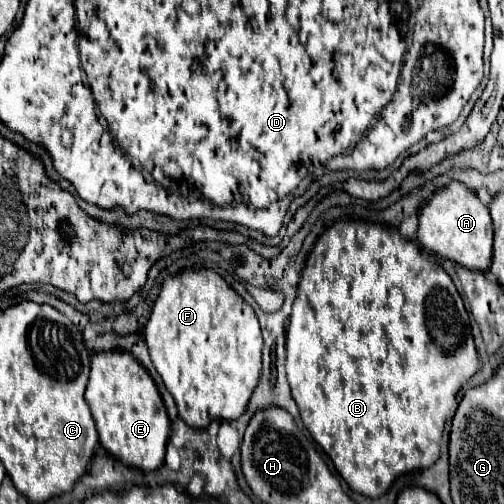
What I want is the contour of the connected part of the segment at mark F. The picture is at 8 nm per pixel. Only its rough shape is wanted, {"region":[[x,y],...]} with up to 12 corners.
{"region":[[213,270],[169,276],[145,342],[191,428],[261,378],[253,308]]}

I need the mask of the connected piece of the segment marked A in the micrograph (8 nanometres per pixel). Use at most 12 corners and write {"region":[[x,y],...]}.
{"region":[[459,182],[419,212],[417,242],[467,270],[493,258],[489,208]]}

